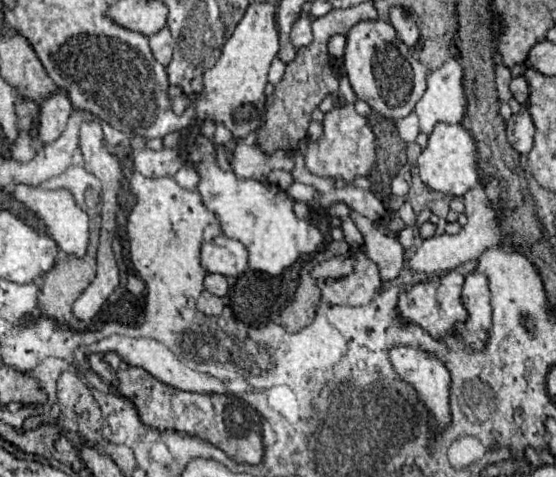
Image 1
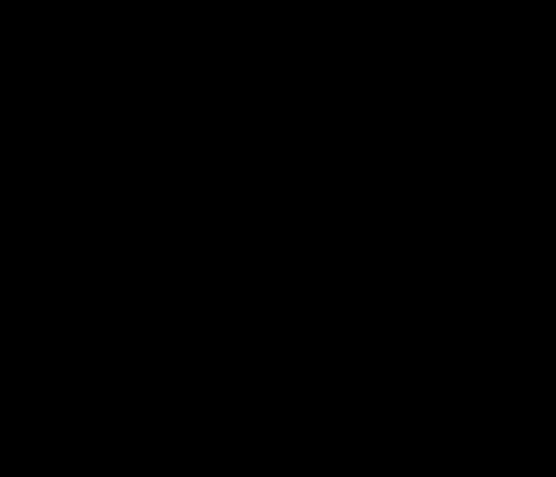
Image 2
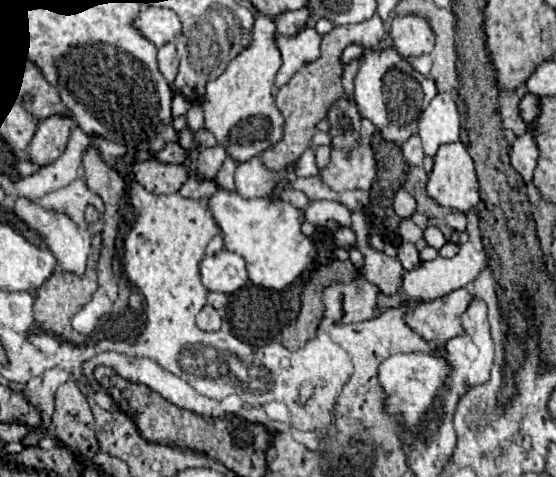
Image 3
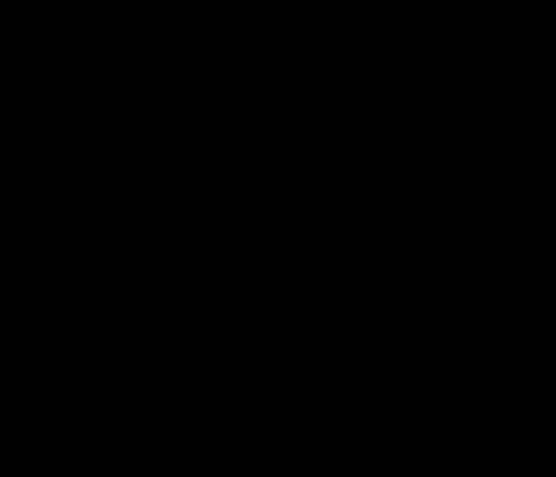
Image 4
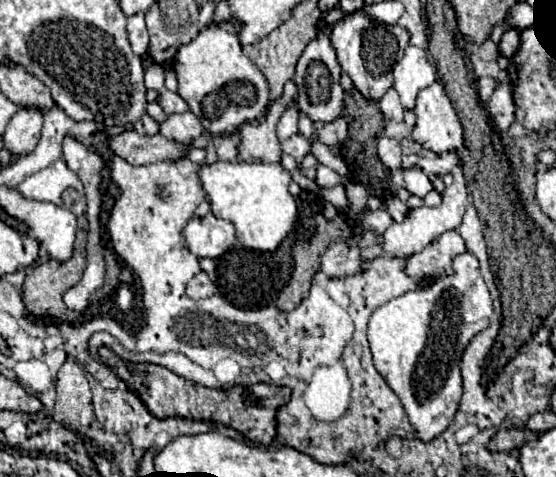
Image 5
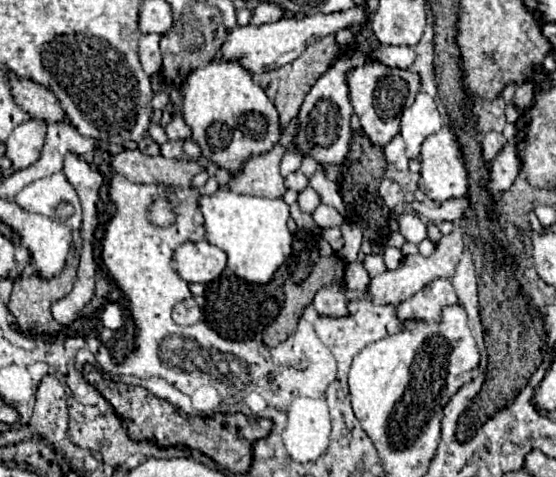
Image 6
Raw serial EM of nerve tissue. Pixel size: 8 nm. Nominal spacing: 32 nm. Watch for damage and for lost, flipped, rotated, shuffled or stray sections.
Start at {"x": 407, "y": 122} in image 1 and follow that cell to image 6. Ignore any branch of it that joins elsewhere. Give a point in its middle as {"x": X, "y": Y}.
{"x": 395, "y": 152}

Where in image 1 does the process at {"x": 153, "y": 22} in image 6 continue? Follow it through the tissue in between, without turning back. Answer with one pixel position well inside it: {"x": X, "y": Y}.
{"x": 135, "y": 13}

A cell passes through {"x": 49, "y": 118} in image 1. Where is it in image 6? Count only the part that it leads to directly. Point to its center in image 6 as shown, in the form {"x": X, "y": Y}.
{"x": 24, "y": 144}

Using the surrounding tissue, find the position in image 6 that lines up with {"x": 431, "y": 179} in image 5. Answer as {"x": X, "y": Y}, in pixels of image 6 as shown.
{"x": 428, "y": 227}

